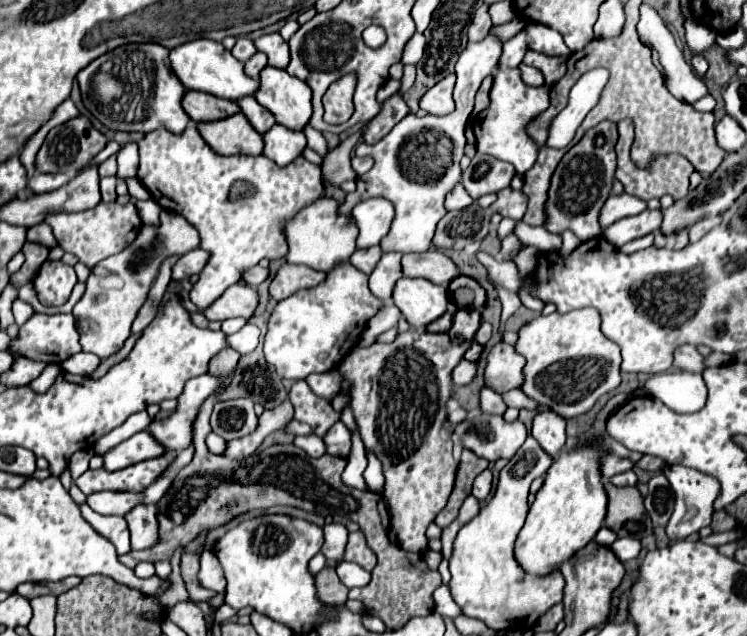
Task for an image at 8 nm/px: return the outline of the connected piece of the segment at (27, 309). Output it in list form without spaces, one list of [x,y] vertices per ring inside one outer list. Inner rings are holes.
[[[17,298],[17,300],[13,302],[13,316],[15,316],[17,326],[23,326],[23,324],[33,316],[33,314],[35,314],[33,306],[27,304],[27,302],[23,302],[21,298]]]

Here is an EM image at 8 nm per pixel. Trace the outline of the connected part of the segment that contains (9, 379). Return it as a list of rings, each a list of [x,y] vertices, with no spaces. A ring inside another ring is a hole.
[[[17,358],[13,364],[13,370],[9,370],[9,374],[1,374],[1,384],[25,386],[31,380],[35,380],[43,372],[43,368],[45,368],[43,362],[35,362],[29,358]]]

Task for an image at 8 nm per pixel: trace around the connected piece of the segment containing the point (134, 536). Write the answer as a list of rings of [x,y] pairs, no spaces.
[[[137,504],[125,514],[131,532],[131,548],[147,550],[153,548],[159,538],[159,522],[157,522],[157,504]]]

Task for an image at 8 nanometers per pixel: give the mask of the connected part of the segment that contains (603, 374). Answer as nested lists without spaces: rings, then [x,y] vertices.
[[[593,308],[573,310],[569,314],[553,312],[549,316],[539,316],[539,318],[531,320],[529,324],[525,324],[519,330],[519,340],[515,344],[515,350],[519,354],[523,354],[527,360],[527,364],[525,364],[525,386],[521,386],[521,390],[529,398],[539,400],[539,404],[543,408],[553,410],[555,414],[563,416],[565,420],[589,412],[593,408],[593,404],[603,394],[617,390],[621,384],[621,372],[619,372],[621,350],[613,340],[609,340],[601,332],[601,314]]]

